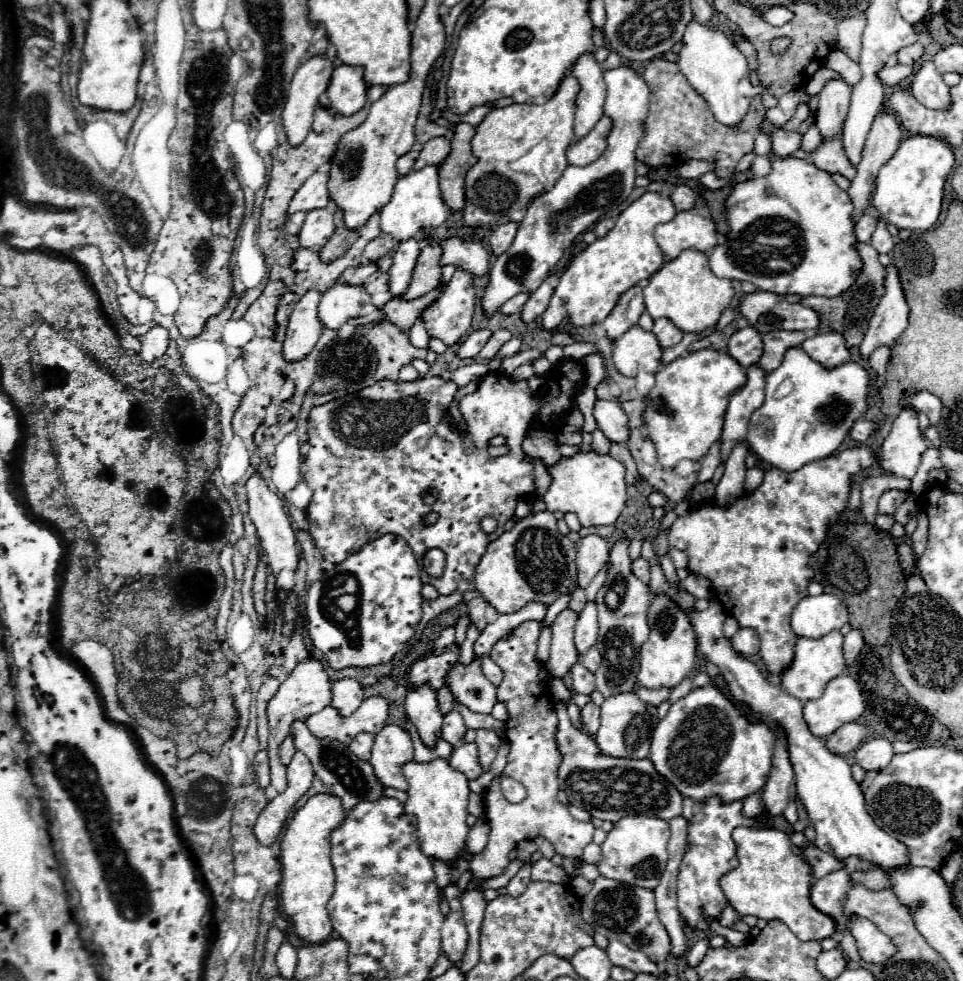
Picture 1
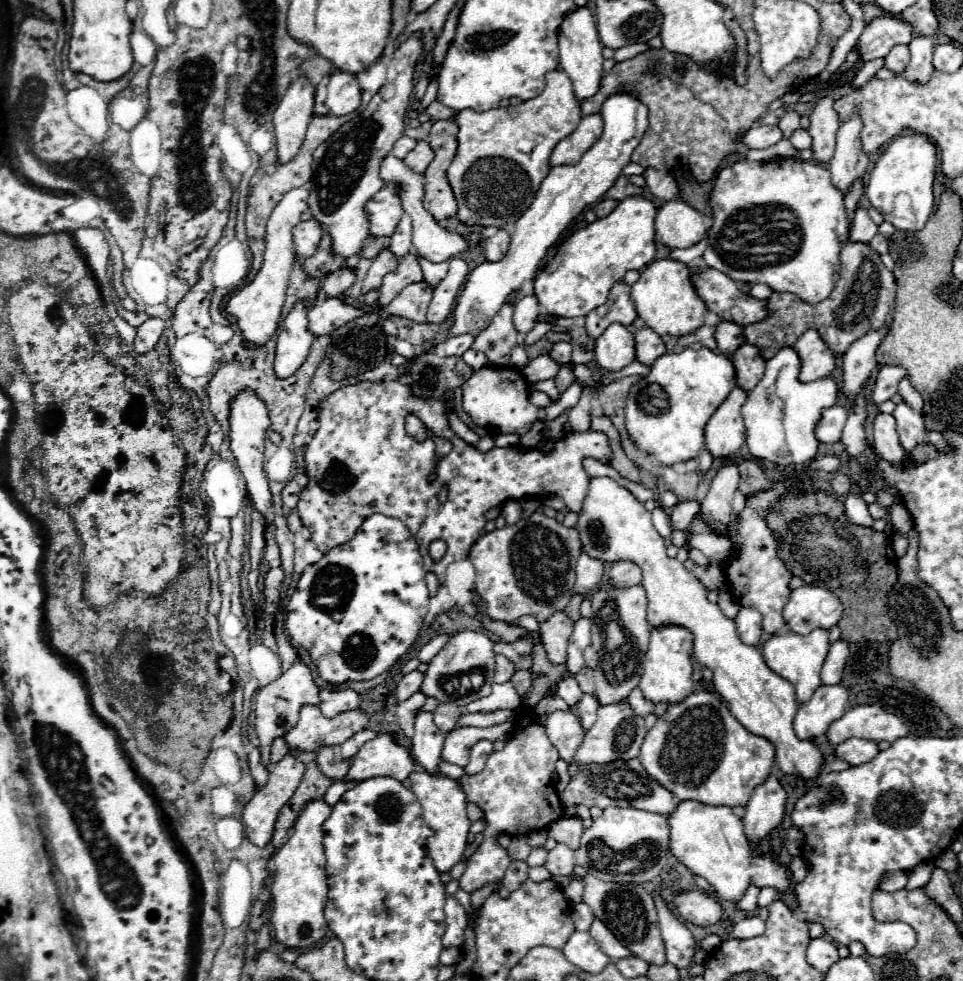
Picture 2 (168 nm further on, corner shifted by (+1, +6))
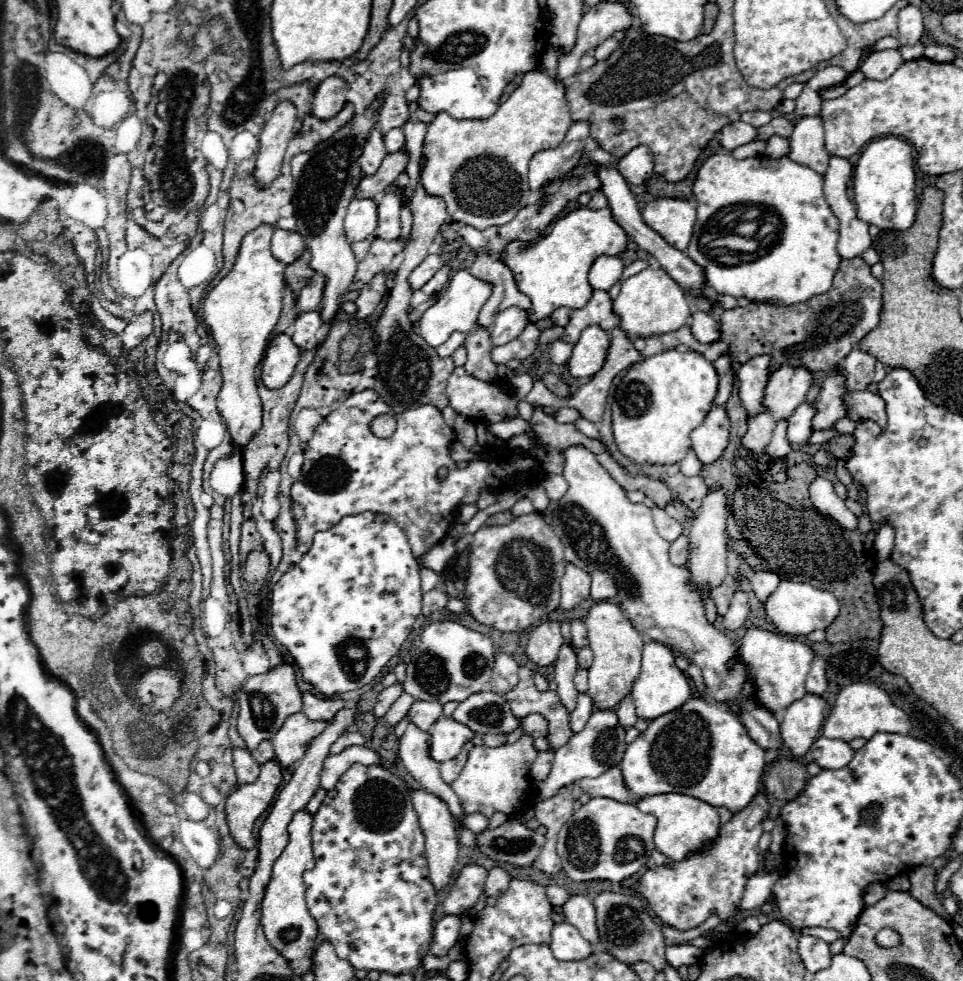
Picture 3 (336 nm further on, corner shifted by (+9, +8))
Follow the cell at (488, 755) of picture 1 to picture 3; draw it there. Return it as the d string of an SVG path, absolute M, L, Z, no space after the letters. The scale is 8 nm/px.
M466 742L466 744L462 746L462 750L460 750L460 754L458 754L456 758L452 758L452 760L440 764L442 780L444 780L446 784L452 784L452 782L458 778L458 774L462 772L462 768L464 768L464 764L466 764L466 760L468 760L468 752L472 750L472 746L474 746L472 742Z

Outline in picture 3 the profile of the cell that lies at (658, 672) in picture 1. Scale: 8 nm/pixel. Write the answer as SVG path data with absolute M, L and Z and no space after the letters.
M652 640L646 642L644 652L642 652L642 670L640 670L638 680L634 682L634 688L632 688L630 696L634 700L638 718L648 720L648 722L680 708L692 696L690 682L688 682L686 674L676 668L674 654L668 646L664 646L660 642L652 642Z

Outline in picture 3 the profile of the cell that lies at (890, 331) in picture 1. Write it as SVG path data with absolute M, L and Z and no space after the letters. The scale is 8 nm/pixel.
M828 376L822 382L820 394L814 402L816 416L812 418L812 430L826 430L836 420L846 416L846 406L842 402L842 394L846 392L846 382L842 376Z

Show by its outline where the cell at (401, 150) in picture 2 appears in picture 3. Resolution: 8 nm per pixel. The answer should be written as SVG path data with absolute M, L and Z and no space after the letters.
M392 128L386 136L384 136L384 146L386 146L386 152L398 152L404 144L404 132L402 128Z

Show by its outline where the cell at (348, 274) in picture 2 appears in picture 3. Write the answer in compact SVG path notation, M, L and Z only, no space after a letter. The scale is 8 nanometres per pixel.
M314 274L310 282L298 292L296 296L296 306L300 312L310 312L310 310L320 310L322 306L322 292L324 292L324 276Z

